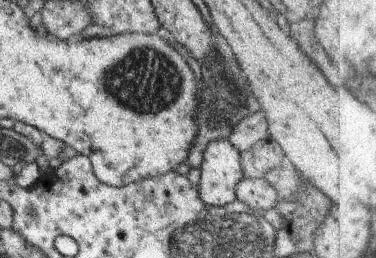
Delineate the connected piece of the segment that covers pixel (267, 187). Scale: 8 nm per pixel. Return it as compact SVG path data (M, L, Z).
M241 177L234 186L236 200L252 208L264 212L275 206L279 198L275 189L262 177Z

